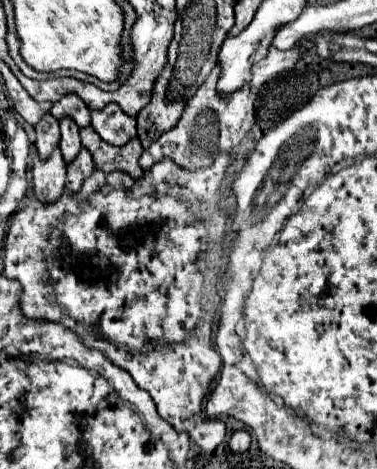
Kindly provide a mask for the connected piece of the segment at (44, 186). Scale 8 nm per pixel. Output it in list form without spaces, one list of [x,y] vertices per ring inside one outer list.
[[[56,146],[50,158],[40,160],[34,156],[32,162],[32,180],[34,180],[34,194],[42,202],[54,202],[62,196],[62,188],[66,182],[66,162]]]

